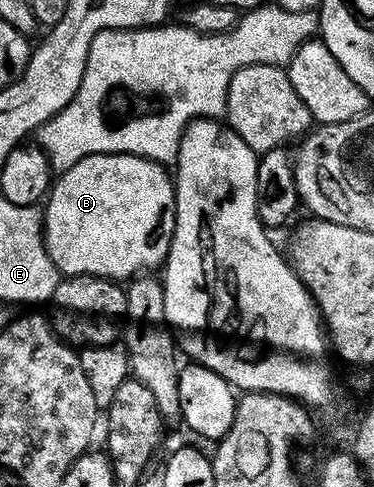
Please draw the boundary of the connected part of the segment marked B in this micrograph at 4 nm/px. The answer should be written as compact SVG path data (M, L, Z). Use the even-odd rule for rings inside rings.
M102 152L81 158L77 166L58 173L42 209L44 248L64 277L103 276L126 282L140 274L162 269L175 233L175 182L172 173L155 160L124 152Z

